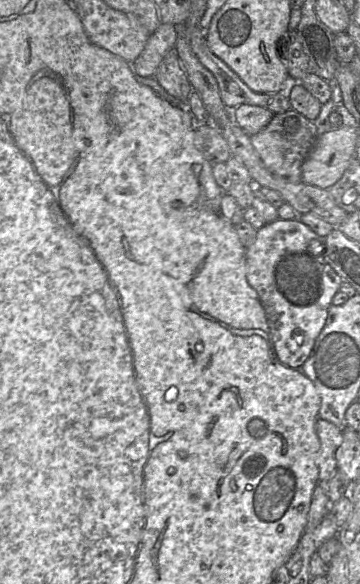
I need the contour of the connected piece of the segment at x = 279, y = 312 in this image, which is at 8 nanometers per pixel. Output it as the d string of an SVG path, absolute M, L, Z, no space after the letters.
M277 218L257 230L255 241L246 248L246 264L247 281L257 291L265 310L278 359L288 367L301 369L326 323L332 299L342 284L340 276L326 262L325 237L315 233L298 218Z

